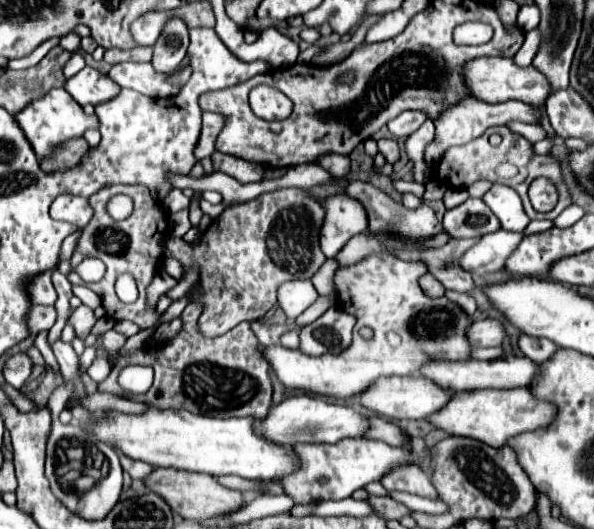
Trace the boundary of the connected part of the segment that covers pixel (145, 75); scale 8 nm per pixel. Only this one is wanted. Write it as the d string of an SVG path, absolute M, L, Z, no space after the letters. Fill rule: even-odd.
M123 62L115 64L109 70L109 76L119 82L121 88L131 88L137 90L145 96L155 96L155 98L169 98L175 96L181 88L177 84L171 84L169 78L177 72L181 72L187 64L181 62L173 72L169 74L159 74L153 70L151 64L137 64L137 62Z

